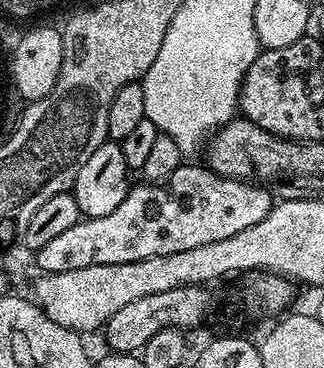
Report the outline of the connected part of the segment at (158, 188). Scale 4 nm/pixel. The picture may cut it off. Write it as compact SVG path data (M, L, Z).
M189 163L180 164L163 183L141 184L133 184L110 215L84 217L46 247L35 250L39 272L61 273L98 263L134 263L154 255L191 251L202 243L218 243L218 239L230 239L230 235L262 223L274 204L273 194L261 186L223 177L207 167L195 169Z

